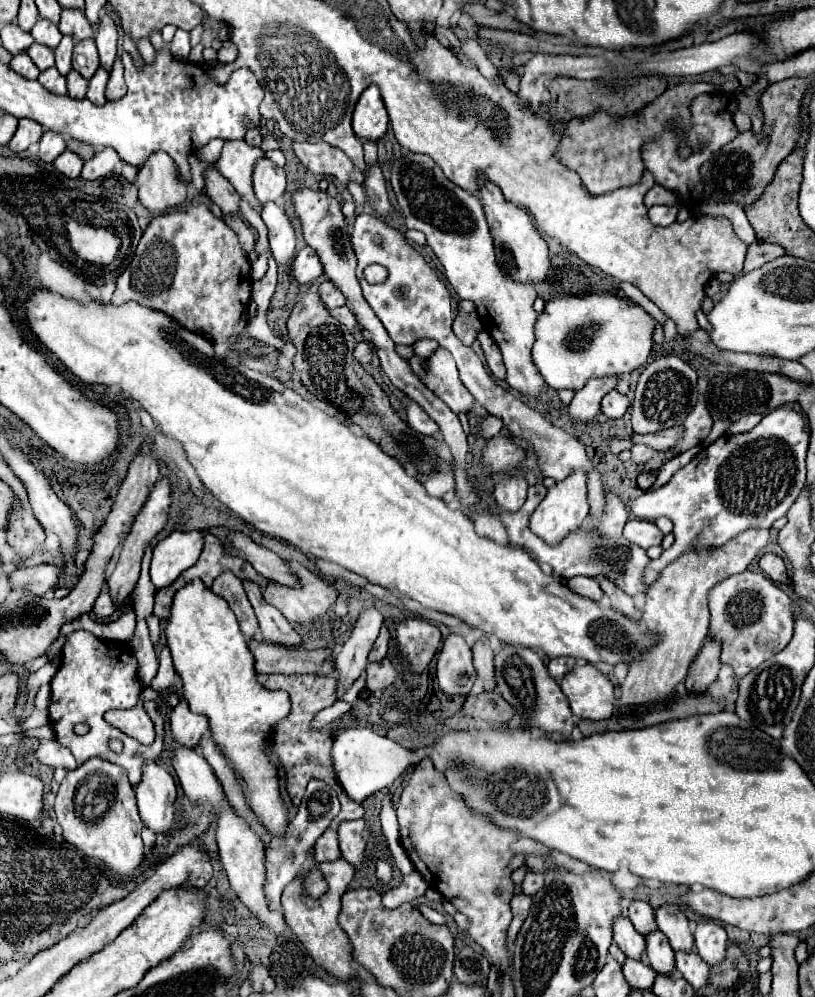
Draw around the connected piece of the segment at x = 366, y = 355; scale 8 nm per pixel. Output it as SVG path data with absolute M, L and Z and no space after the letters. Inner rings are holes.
M359 342L357 346L355 346L355 358L363 364L363 366L367 366L369 362L371 362L371 358L373 358L373 348L371 348L371 344L367 344L367 342Z

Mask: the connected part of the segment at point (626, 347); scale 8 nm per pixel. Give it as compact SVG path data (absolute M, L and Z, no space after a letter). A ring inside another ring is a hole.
M607 292L551 300L537 318L533 362L551 388L577 390L569 404L569 414L577 422L593 420L603 396L617 386L617 376L631 374L647 362L653 350L653 330L655 318L631 298L619 298ZM591 376L595 378L589 380Z

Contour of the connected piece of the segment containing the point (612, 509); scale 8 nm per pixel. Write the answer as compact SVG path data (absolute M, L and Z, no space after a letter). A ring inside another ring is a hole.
M535 484L529 486L529 494L527 494L527 502L519 512L499 512L499 520L505 526L507 534L509 534L509 544L511 546L521 546L525 550L529 550L539 562L547 562L553 566L553 570L563 576L563 578L573 578L573 576L607 576L611 582L615 582L623 592L627 592L629 596L635 594L645 594L647 592L647 584L643 582L643 572L649 564L649 556L645 554L643 548L631 544L629 540L623 538L623 524L627 522L629 514L623 506L623 502L619 500L617 494L607 492L607 508L603 516L587 516L583 528L579 532L569 534L561 544L557 546L549 546L545 544L539 536L535 536L529 530L529 516L533 514L533 510L539 505L539 502L546 495L546 488L543 484Z

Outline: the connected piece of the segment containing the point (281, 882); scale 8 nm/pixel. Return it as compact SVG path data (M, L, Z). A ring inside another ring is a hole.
M311 780L307 790L305 790L305 796L299 804L299 812L297 816L291 820L289 828L287 828L287 834L281 836L281 838L271 838L269 842L269 848L267 848L267 854L265 854L265 860L267 860L267 882L265 882L265 894L271 902L271 908L279 910L281 908L281 892L283 888L297 878L297 872L301 870L301 864L305 862L309 850L313 848L315 840L325 832L325 828L331 824L331 820L337 816L339 812L339 800L337 800L337 794L335 790L325 784L323 780Z

